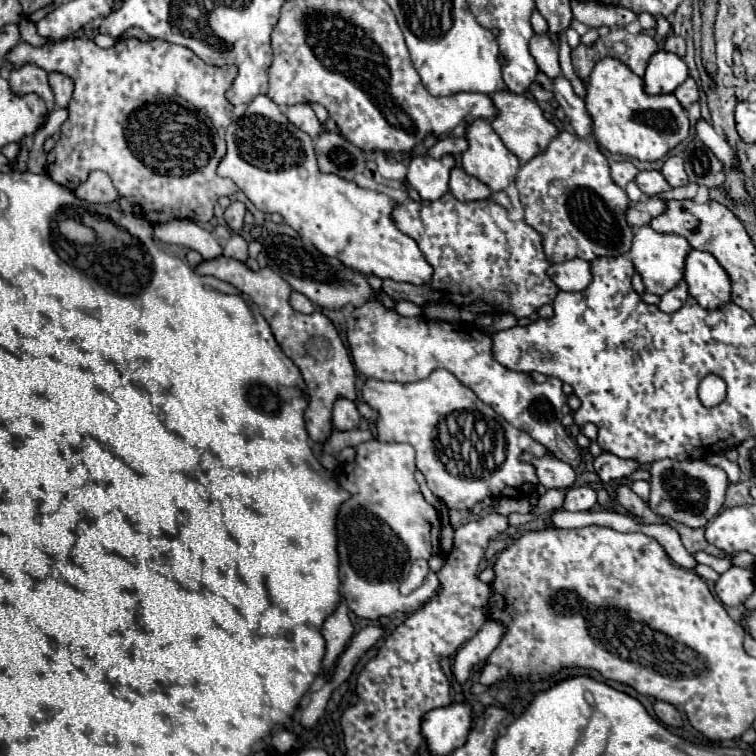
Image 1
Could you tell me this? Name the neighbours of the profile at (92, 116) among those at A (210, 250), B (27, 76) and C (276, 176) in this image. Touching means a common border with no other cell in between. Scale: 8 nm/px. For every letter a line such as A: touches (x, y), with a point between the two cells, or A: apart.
A: touches (181, 218)
B: touches (33, 64)
C: touches (224, 156)

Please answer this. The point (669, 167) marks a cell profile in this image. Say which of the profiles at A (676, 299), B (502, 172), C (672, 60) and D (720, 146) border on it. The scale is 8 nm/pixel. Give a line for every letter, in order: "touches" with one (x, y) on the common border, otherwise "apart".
A: apart
B: apart
C: apart
D: apart

